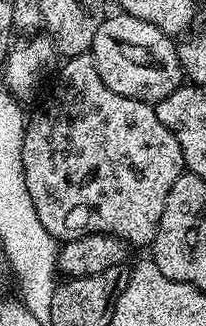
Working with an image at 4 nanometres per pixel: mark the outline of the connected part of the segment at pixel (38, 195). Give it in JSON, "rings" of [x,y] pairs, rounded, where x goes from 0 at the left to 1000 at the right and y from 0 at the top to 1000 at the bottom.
{"rings":[[[432,163],[296,193],[301,215],[223,313],[165,350],[141,350],[117,402],[117,549],[194,684],[301,745],[432,715],[539,715],[636,758],[743,755],[777,660],[796,660],[796,623],[816,623],[816,586],[835,586],[835,561],[893,528],[874,439],[854,439],[835,402],[777,377],[733,313],[563,291],[563,279],[485,242],[485,218],[466,218],[456,178]]]}

